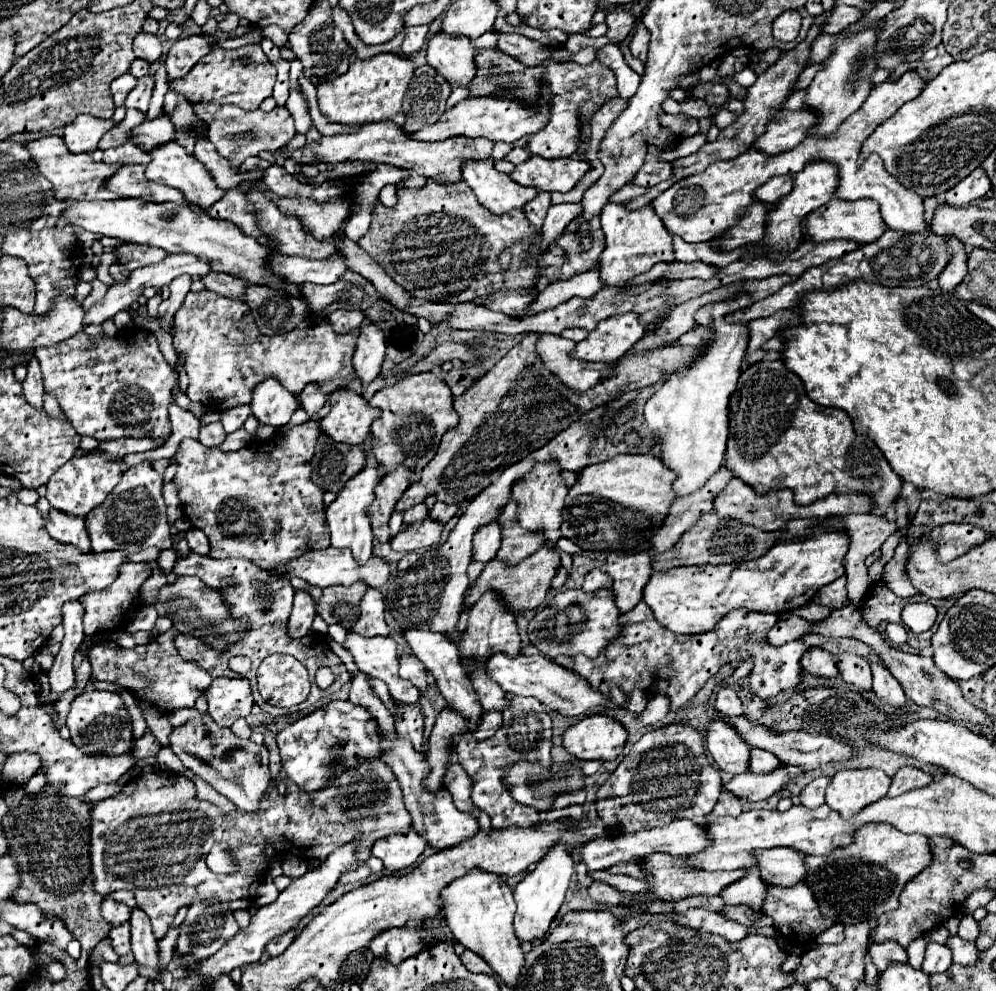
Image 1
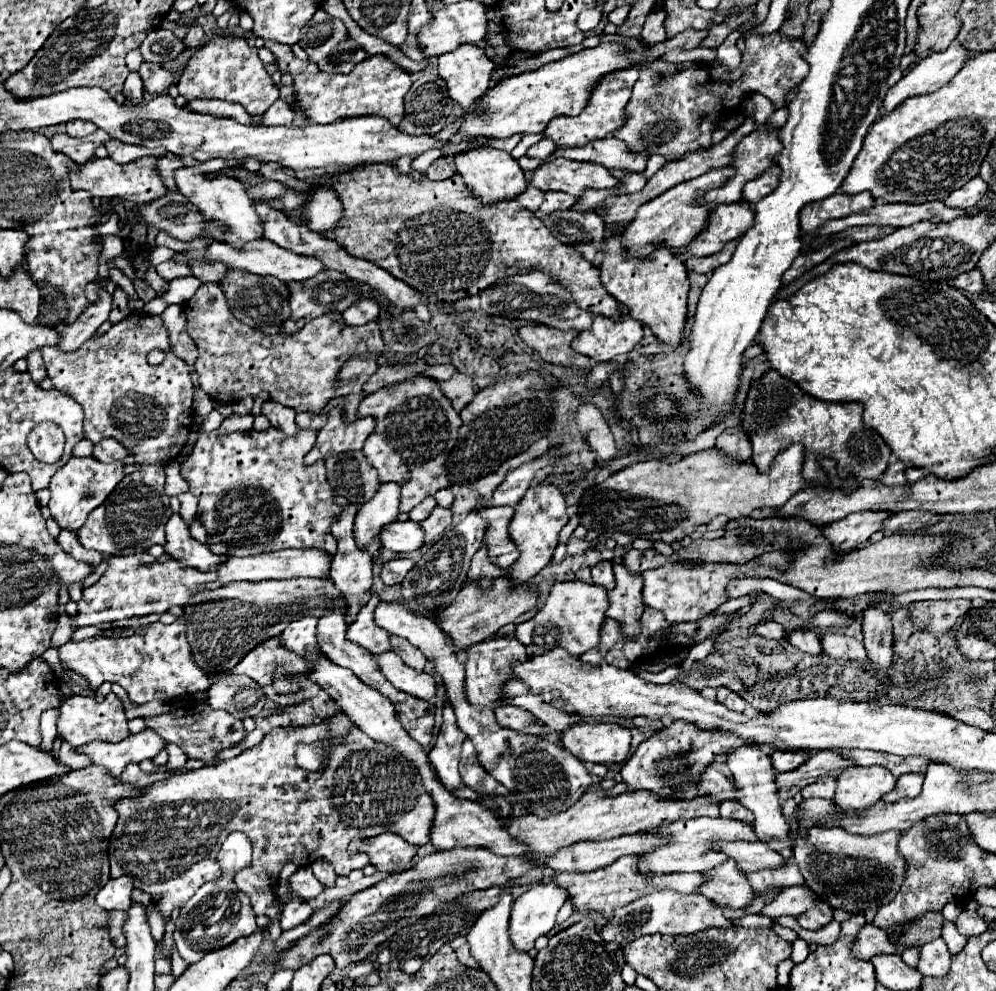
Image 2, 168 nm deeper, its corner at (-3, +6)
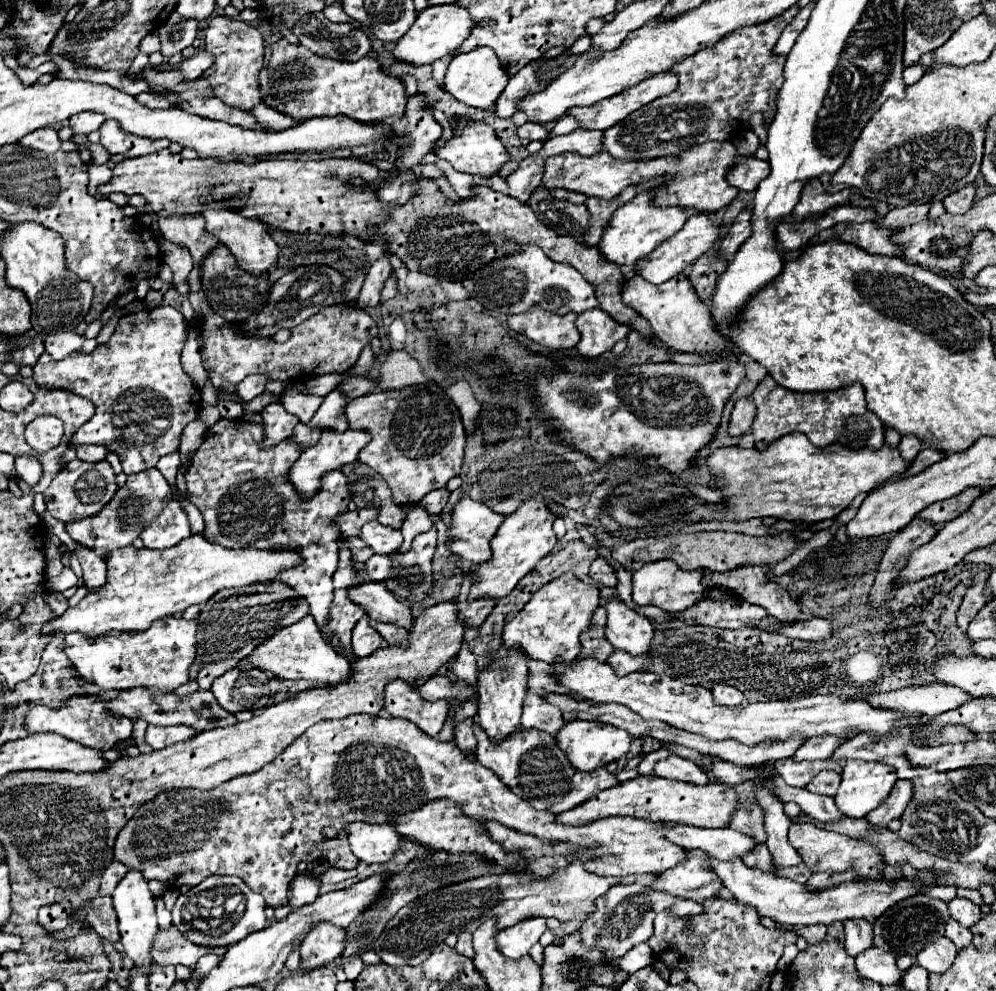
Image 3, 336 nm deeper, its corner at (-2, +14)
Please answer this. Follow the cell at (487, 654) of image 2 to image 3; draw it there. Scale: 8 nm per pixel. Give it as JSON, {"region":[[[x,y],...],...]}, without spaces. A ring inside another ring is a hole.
{"region":[[[509,649],[507,657],[493,659],[487,669],[479,673],[477,681],[477,719],[479,725],[485,729],[491,741],[503,741],[511,733],[515,733],[521,725],[521,713],[523,713],[523,701],[527,695],[527,657],[519,653],[519,649]]]}

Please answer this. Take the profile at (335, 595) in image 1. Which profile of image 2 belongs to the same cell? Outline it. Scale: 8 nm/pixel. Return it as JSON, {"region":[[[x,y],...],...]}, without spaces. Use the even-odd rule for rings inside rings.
{"region":[[[288,579],[288,581],[236,581],[218,589],[202,587],[190,597],[194,603],[186,605],[184,621],[188,643],[196,665],[206,671],[228,671],[258,643],[280,635],[286,625],[304,615],[324,617],[330,611],[346,615],[346,597],[332,579]]]}

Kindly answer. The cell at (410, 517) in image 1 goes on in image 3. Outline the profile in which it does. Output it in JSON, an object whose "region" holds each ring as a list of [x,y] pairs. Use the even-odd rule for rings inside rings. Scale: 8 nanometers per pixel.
{"region":[[[443,487],[443,489],[431,491],[423,501],[419,501],[419,505],[423,505],[431,515],[439,515],[447,505],[447,499],[449,499],[449,491]]]}

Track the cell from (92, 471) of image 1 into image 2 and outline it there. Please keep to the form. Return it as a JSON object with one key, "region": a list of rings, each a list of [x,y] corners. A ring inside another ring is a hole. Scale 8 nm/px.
{"region":[[[70,457],[66,465],[62,465],[54,477],[50,479],[50,513],[58,521],[60,527],[78,531],[88,513],[96,509],[98,505],[104,503],[104,499],[112,493],[112,489],[118,485],[118,481],[124,477],[124,463],[122,461],[112,461],[112,463],[102,463],[94,457]]]}

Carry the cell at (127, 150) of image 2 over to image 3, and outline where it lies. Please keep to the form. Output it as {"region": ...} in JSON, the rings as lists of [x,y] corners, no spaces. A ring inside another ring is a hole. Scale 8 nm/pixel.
{"region":[[[107,119],[101,129],[101,145],[117,155],[125,155],[125,157],[143,157],[143,155],[149,155],[149,153],[155,153],[159,149],[165,149],[169,147],[171,141],[167,139],[149,139],[149,137],[139,137],[139,135],[133,135],[133,133],[127,133],[121,129],[121,125],[115,121],[115,119]]]}

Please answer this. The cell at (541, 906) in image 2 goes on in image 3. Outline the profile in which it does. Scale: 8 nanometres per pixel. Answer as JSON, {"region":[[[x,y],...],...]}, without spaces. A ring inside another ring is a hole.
{"region":[[[527,919],[519,925],[513,925],[513,929],[499,931],[495,943],[507,959],[521,959],[529,955],[529,949],[539,941],[545,931],[545,919]]]}

